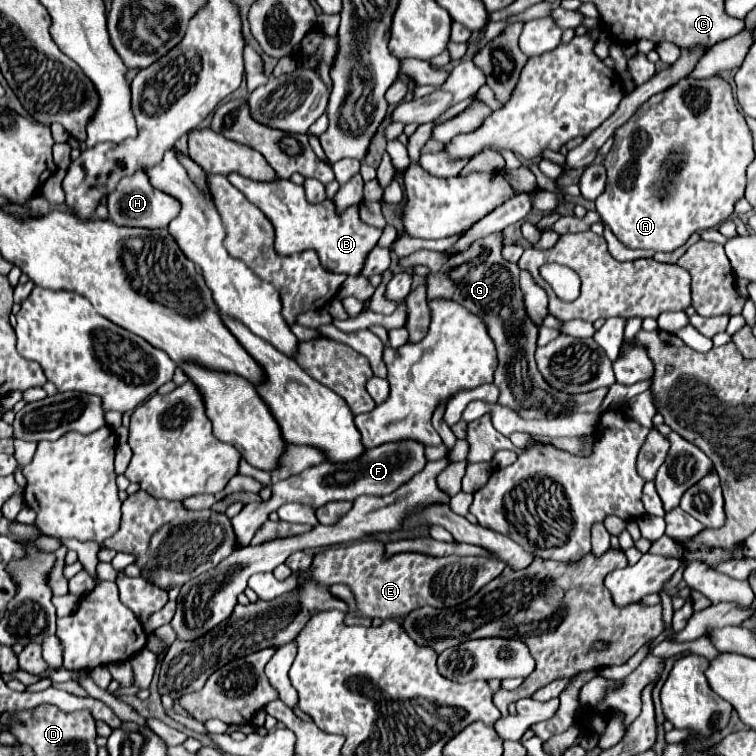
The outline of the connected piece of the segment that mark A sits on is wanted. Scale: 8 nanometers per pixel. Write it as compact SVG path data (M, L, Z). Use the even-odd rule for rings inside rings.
M683 78L661 92L661 102L645 102L615 132L615 144L605 156L607 188L595 200L597 212L621 244L627 248L647 248L673 252L683 246L693 232L709 230L733 214L735 202L745 192L745 170L753 160L753 144L743 114L737 108L731 86L723 78L691 80ZM665 122L673 122L673 132L665 132Z

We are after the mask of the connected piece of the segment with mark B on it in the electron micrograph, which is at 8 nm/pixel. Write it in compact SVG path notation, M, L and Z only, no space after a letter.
M229 174L229 182L241 190L249 202L253 202L273 224L275 228L275 248L279 254L297 254L305 248L313 248L319 254L321 264L331 272L357 276L365 256L381 238L381 230L367 226L359 220L357 206L345 210L343 214L335 212L331 200L321 204L309 204L305 200L303 186L293 184L291 180L271 180L271 182L255 182L241 174Z

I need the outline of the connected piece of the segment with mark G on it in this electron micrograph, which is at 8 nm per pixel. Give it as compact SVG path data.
M491 234L487 238L477 240L467 252L457 256L443 256L441 252L419 250L411 256L399 260L403 270L413 270L413 266L423 264L431 270L427 276L427 300L453 300L467 308L471 314L479 316L485 326L487 334L491 336L497 348L497 370L495 370L495 384L501 388L503 406L513 408L519 412L521 418L555 418L559 414L569 412L597 412L609 388L597 388L585 394L567 394L551 388L535 364L535 350L537 350L537 326L527 316L523 304L523 292L519 288L519 268L517 264L505 264L501 256L501 234Z

